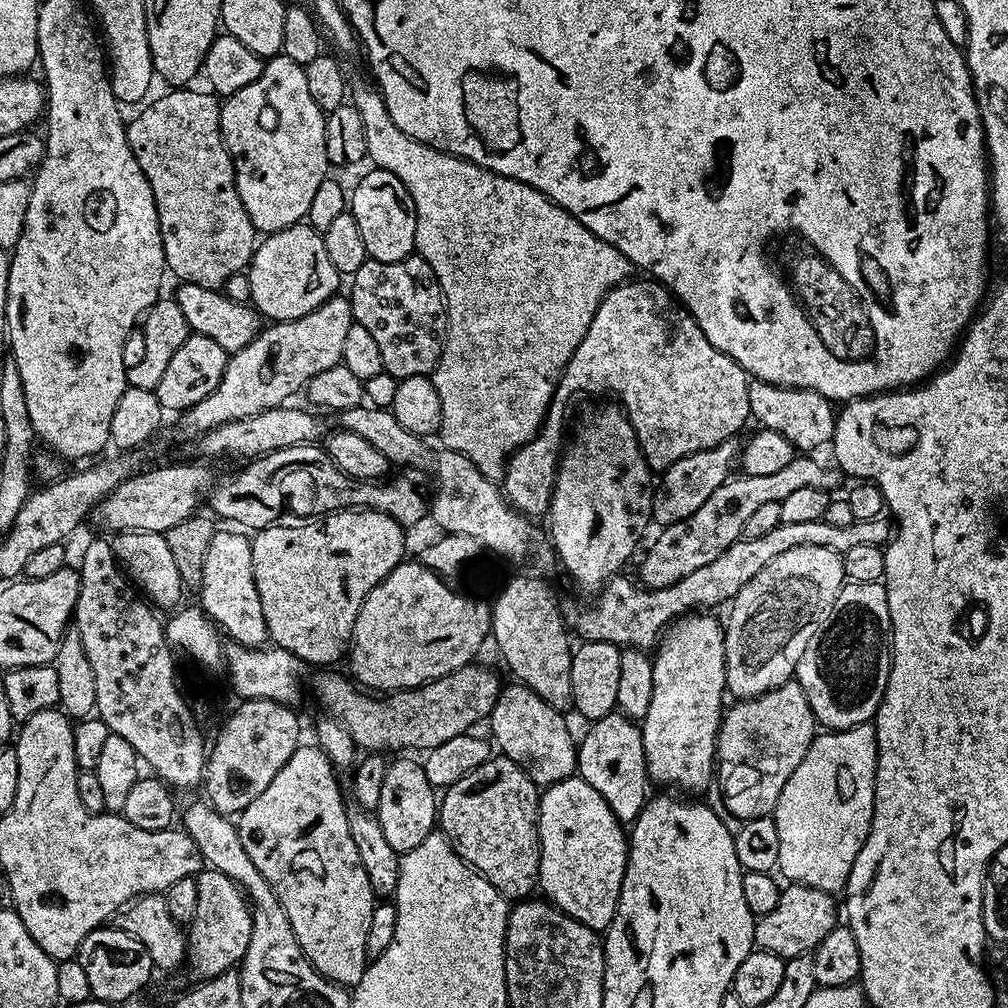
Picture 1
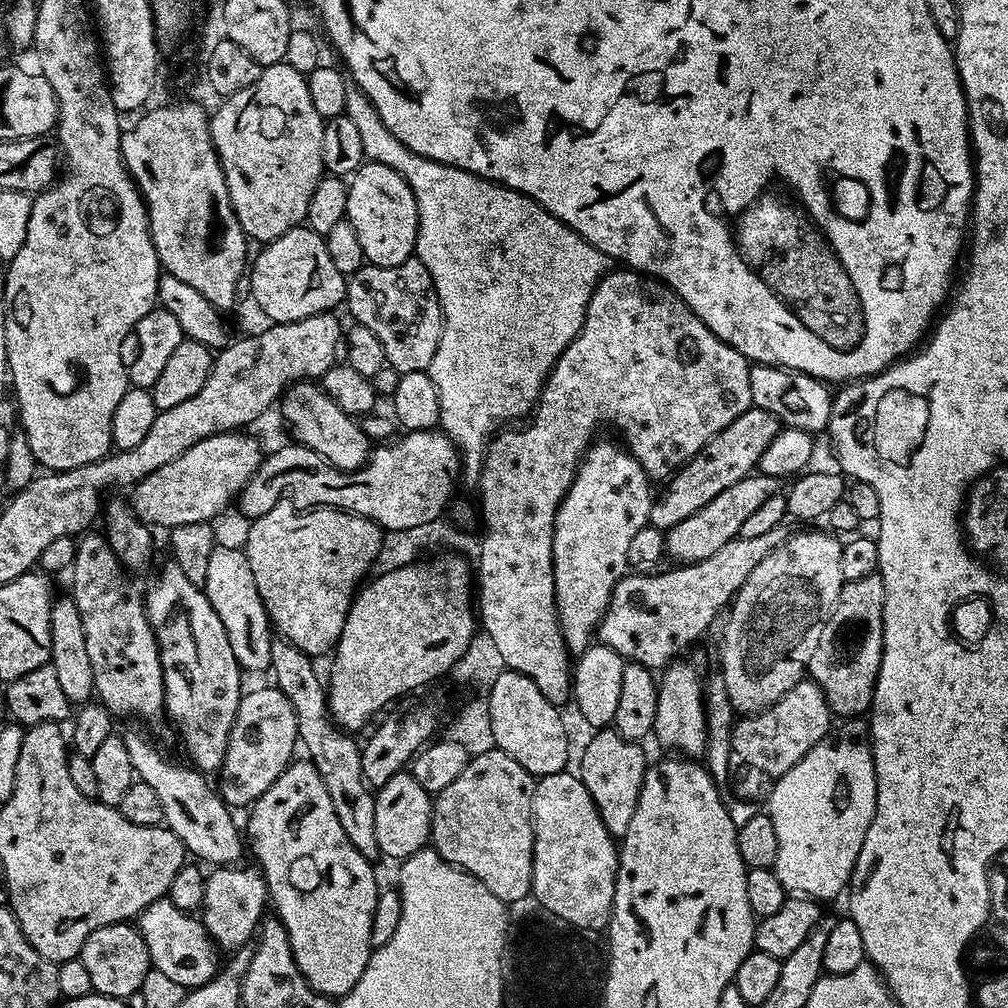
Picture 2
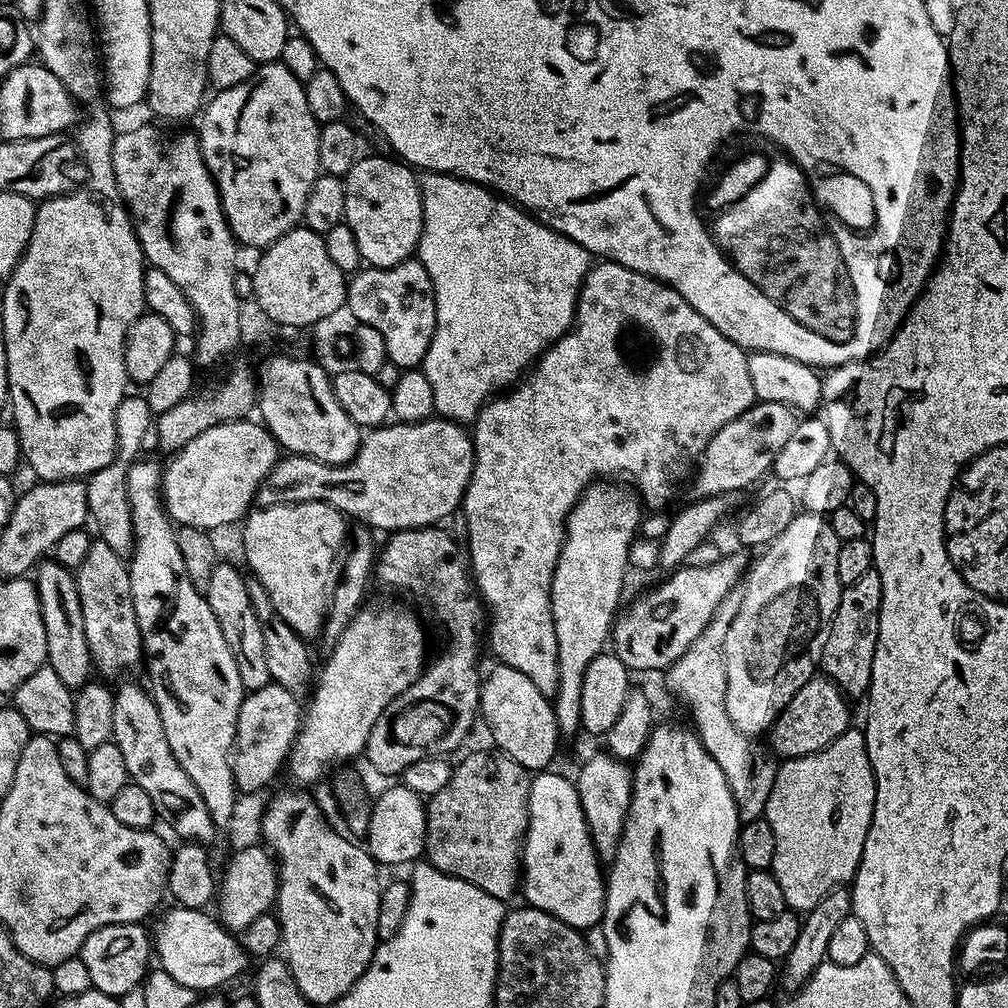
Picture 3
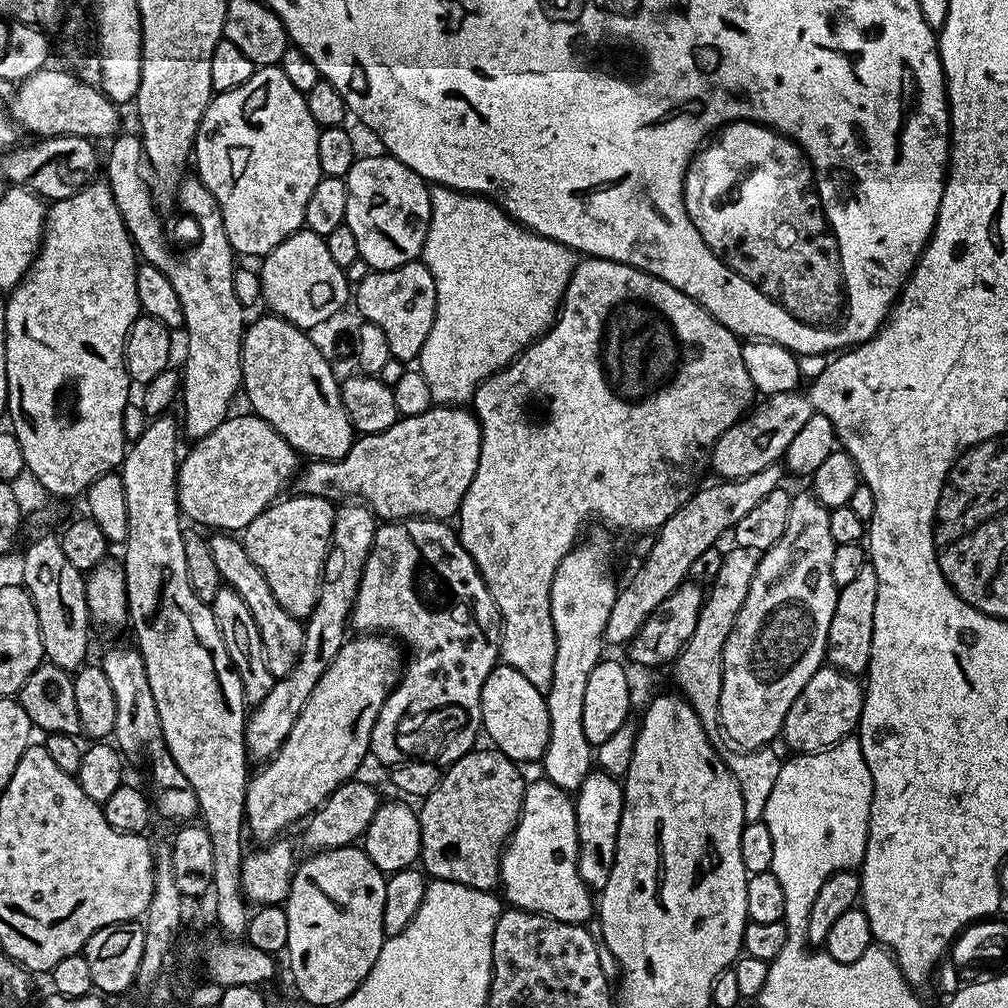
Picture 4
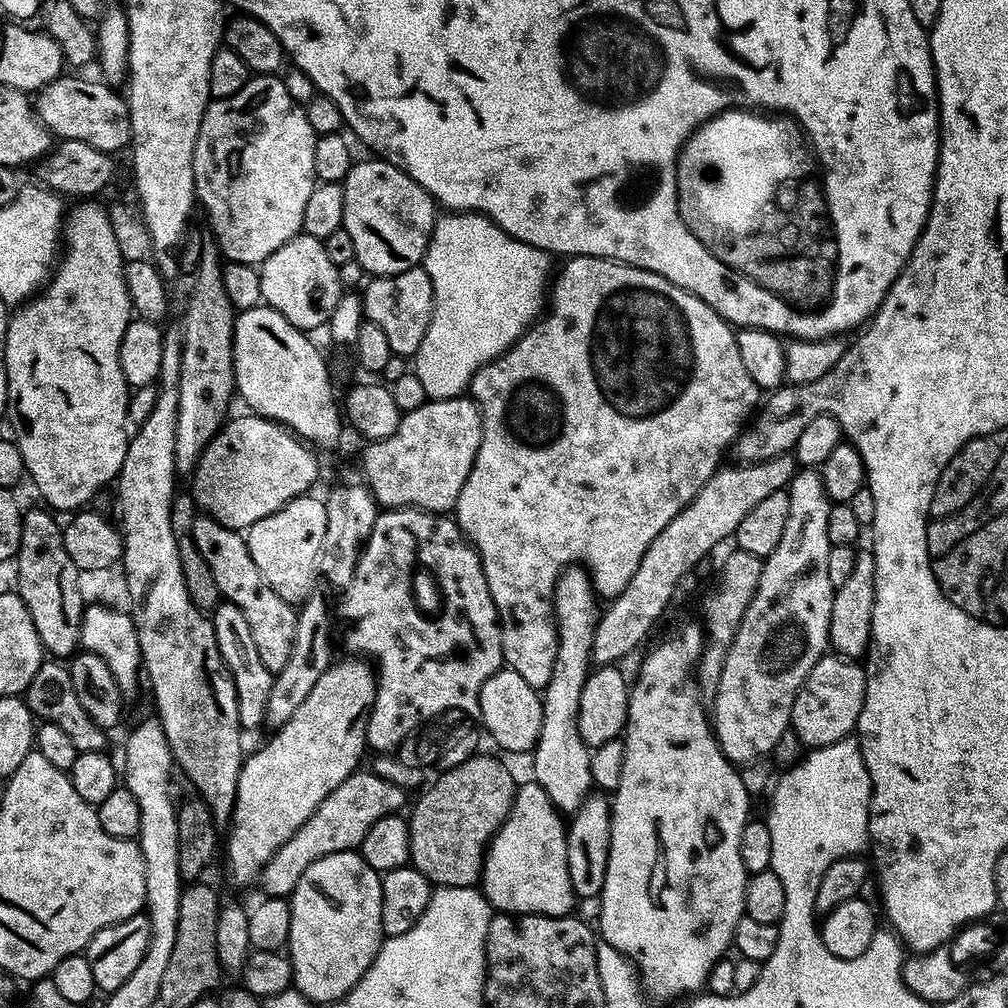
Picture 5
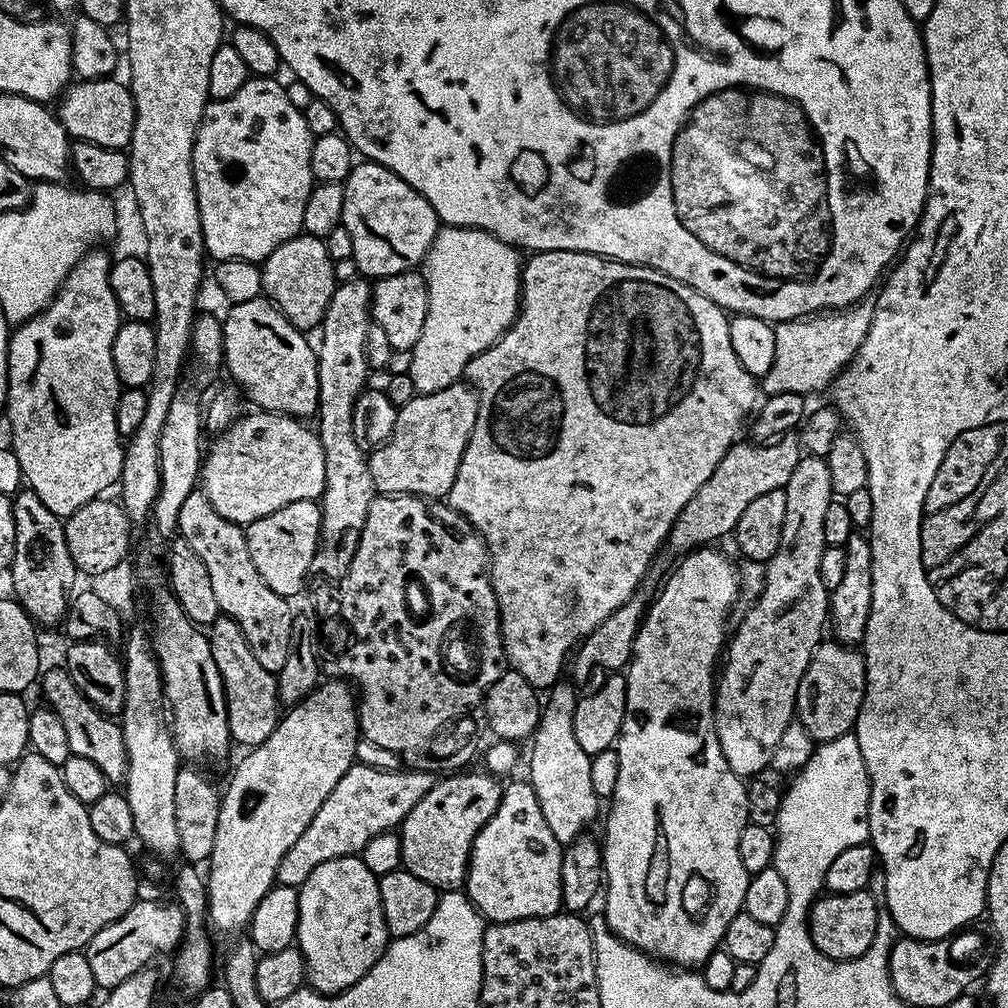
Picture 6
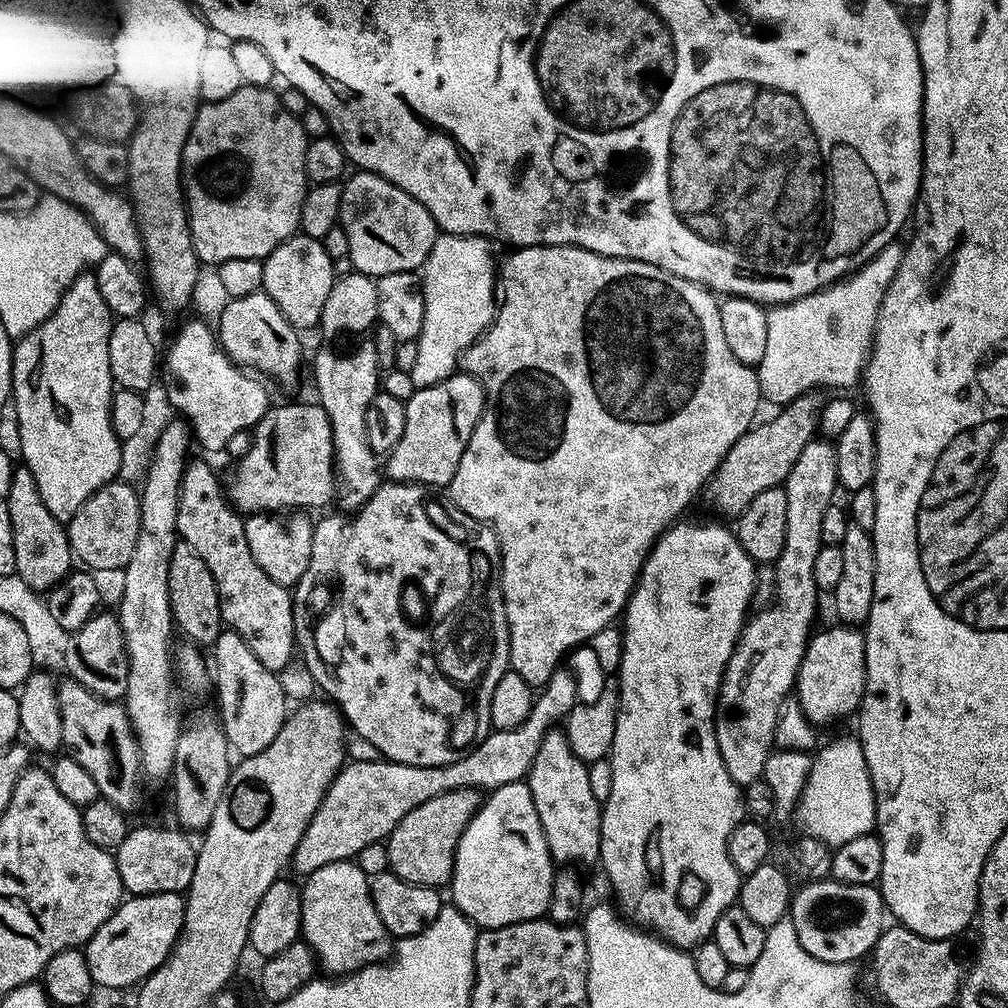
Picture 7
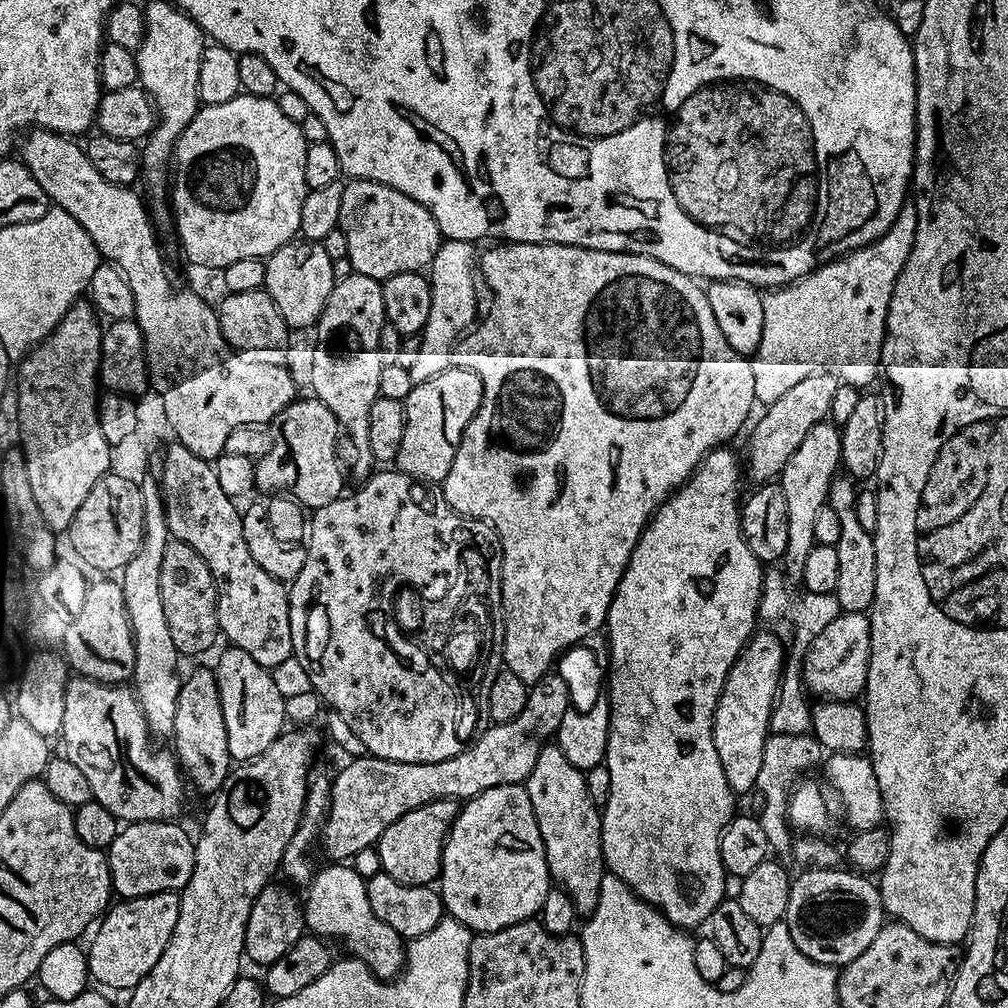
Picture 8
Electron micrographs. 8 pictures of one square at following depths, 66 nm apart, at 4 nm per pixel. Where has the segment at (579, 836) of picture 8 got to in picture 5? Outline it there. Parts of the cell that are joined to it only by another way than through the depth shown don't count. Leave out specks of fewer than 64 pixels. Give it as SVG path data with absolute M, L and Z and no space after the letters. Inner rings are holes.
M576 567L563 569L556 580L554 607L560 644L556 648L554 674L550 674L550 682L542 690L542 730L530 756L532 768L536 771L535 783L546 790L553 804L564 814L576 813L594 784L592 752L582 742L582 734L578 734L578 706L582 702L582 686L586 686L588 673L593 667L592 649L596 646L596 626L600 622L602 608L596 605L591 578Z

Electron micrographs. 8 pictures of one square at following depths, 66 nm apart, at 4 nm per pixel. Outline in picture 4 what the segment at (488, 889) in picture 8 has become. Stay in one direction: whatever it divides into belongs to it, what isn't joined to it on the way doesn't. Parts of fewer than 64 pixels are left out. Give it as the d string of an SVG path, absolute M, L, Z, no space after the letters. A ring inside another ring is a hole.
M539 778L524 790L524 805L520 811L520 821L502 852L499 879L504 884L502 896L513 908L523 908L526 912L538 912L555 920L584 924L594 916L594 896L580 877L576 865L580 854L580 843L576 834L576 805L573 797L552 784L546 778Z

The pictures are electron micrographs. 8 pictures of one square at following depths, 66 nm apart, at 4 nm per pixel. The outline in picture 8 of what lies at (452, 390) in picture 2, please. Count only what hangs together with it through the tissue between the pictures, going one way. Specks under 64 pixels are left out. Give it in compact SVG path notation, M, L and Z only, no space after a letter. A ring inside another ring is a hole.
M445 239L440 249L434 254L430 265L430 279L432 281L432 305L430 318L426 318L426 326L422 333L422 351L414 362L414 366L407 368L413 384L421 384L438 374L442 374L452 364L452 350L456 341L473 327L476 316L476 280L478 284L478 252L467 240Z

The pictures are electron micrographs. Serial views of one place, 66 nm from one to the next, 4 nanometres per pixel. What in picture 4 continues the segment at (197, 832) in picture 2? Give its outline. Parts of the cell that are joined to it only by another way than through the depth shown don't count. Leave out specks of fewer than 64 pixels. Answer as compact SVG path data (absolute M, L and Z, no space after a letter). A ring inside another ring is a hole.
M135 646L108 648L104 652L104 657L99 657L98 663L114 690L115 717L112 736L115 747L125 757L133 756L136 760L149 760L152 763L151 791L154 793L154 808L159 815L161 812L166 819L176 820L175 822L195 821L200 811L198 798L186 774L178 770L178 762L174 762L164 741L158 718L158 706L154 706L154 694L150 694L150 678L146 674L140 649Z

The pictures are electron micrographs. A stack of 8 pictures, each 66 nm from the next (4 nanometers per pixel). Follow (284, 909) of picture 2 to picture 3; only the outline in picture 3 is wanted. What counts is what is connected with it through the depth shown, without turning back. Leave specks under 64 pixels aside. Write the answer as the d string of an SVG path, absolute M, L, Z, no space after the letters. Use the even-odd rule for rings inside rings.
M296 791L300 792L284 792L274 797L264 812L268 817L268 828L272 828L272 836L276 836L276 840L271 840L267 847L278 861L280 889L276 891L275 907L283 936L282 952L285 952L283 955L288 969L292 971L294 982L304 997L313 1006L330 1006L356 985L372 962L378 943L378 902L382 879L376 873L378 865L367 847L360 845L359 848L351 844L356 842L347 835L339 836L328 825L315 798L308 793L311 791Z

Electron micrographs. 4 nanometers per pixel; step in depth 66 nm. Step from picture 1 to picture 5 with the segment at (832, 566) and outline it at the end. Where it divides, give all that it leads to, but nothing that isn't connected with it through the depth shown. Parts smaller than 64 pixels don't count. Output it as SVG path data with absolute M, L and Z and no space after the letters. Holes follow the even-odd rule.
M816 470L797 471L786 491L790 498L790 514L786 518L782 542L778 542L778 546L763 561L764 569L758 580L757 592L749 602L736 637L728 648L721 684L714 697L716 738L725 756L740 766L751 765L761 759L759 756L777 751L780 740L789 731L792 722L794 698L812 667L829 647L828 627L834 591L830 573L826 570L826 561L830 559L832 549L826 534L830 501L824 493L819 471Z

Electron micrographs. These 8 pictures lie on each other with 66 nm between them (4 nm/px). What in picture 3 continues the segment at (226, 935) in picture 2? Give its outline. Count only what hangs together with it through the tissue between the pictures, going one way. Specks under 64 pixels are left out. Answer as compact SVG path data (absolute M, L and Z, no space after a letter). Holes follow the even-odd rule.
M248 844L240 848L232 856L232 861L218 880L218 919L229 932L243 934L252 922L260 915L273 911L276 903L276 891L280 889L278 864L273 853L267 847L259 848L256 844Z

